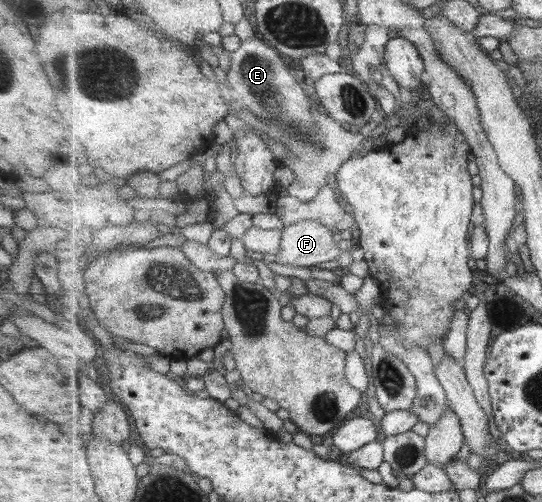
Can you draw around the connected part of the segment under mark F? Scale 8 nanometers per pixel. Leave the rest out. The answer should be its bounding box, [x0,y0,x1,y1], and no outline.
[276,220,342,268]

